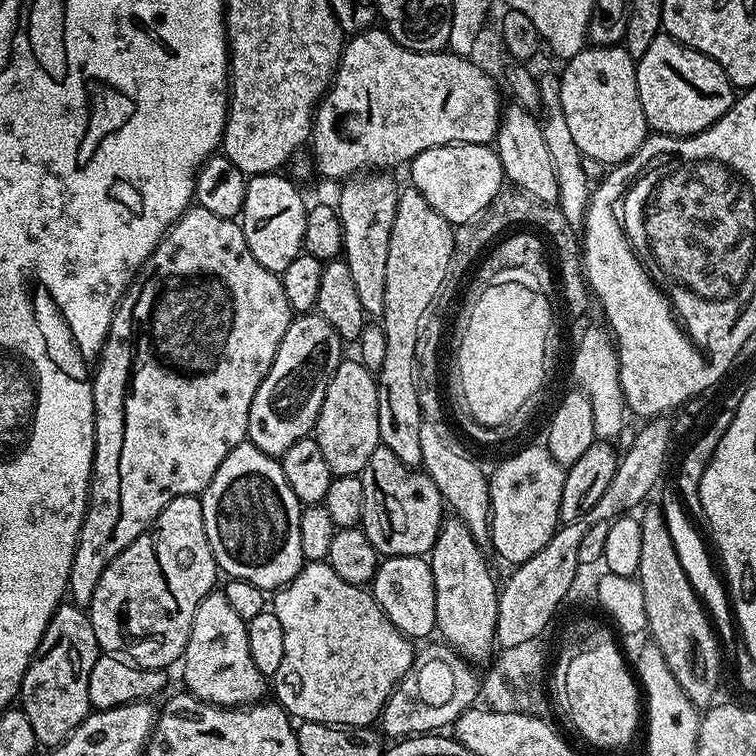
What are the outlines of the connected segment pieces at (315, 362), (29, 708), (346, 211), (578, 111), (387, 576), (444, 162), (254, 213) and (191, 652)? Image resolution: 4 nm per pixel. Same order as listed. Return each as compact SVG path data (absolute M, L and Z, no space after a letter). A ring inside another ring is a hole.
M300 314L293 319L278 346L278 354L274 354L274 362L266 378L262 378L262 386L258 386L258 394L254 394L248 419L247 443L258 446L258 450L262 450L267 456L279 458L286 454L286 450L290 450L290 446L294 446L294 442L298 442L315 429L322 402L326 398L326 386L342 359L340 347L340 336L334 330L334 326L326 322L326 318L319 314Z
M74 603L59 604L50 618L50 626L46 626L46 634L42 634L42 642L38 642L38 650L20 683L18 704L23 708L26 718L30 718L30 726L34 726L37 745L44 747L45 744L49 750L59 748L65 738L88 716L92 708L90 670L94 670L94 662L101 654L98 638L94 638L91 615Z
M364 174L345 183L340 192L340 225L344 235L342 259L350 266L362 310L372 318L384 315L386 302L386 258L390 254L390 230L394 226L394 214L401 189L388 174Z
M585 46L578 54L569 58L563 67L564 72L559 73L562 111L582 156L594 158L606 166L615 166L628 160L650 135L648 119L638 98L636 60L623 46Z
M389 556L381 559L370 585L372 597L382 606L386 618L403 636L419 642L423 636L437 631L434 602L434 574L424 556Z
M443 144L434 146L430 150L422 150L411 162L412 180L411 187L417 188L446 218L449 224L455 226L470 222L505 187L506 177L502 170L502 162L498 158L495 147L487 144Z
M263 172L260 176L247 177L245 204L238 215L238 223L244 232L246 246L250 246L250 254L254 254L254 258L262 262L266 270L277 274L282 274L286 266L290 266L290 262L304 252L309 209L309 205L304 204L303 194L295 188L297 185L287 175L280 175L284 174Z
M213 590L209 596L202 598L198 610L194 614L194 622L190 630L188 645L182 657L184 664L183 687L207 704L219 704L222 708L239 708L245 704L254 704L265 699L264 684L266 678L254 666L254 658L250 658L250 642L248 641L248 625L226 602L223 591Z

